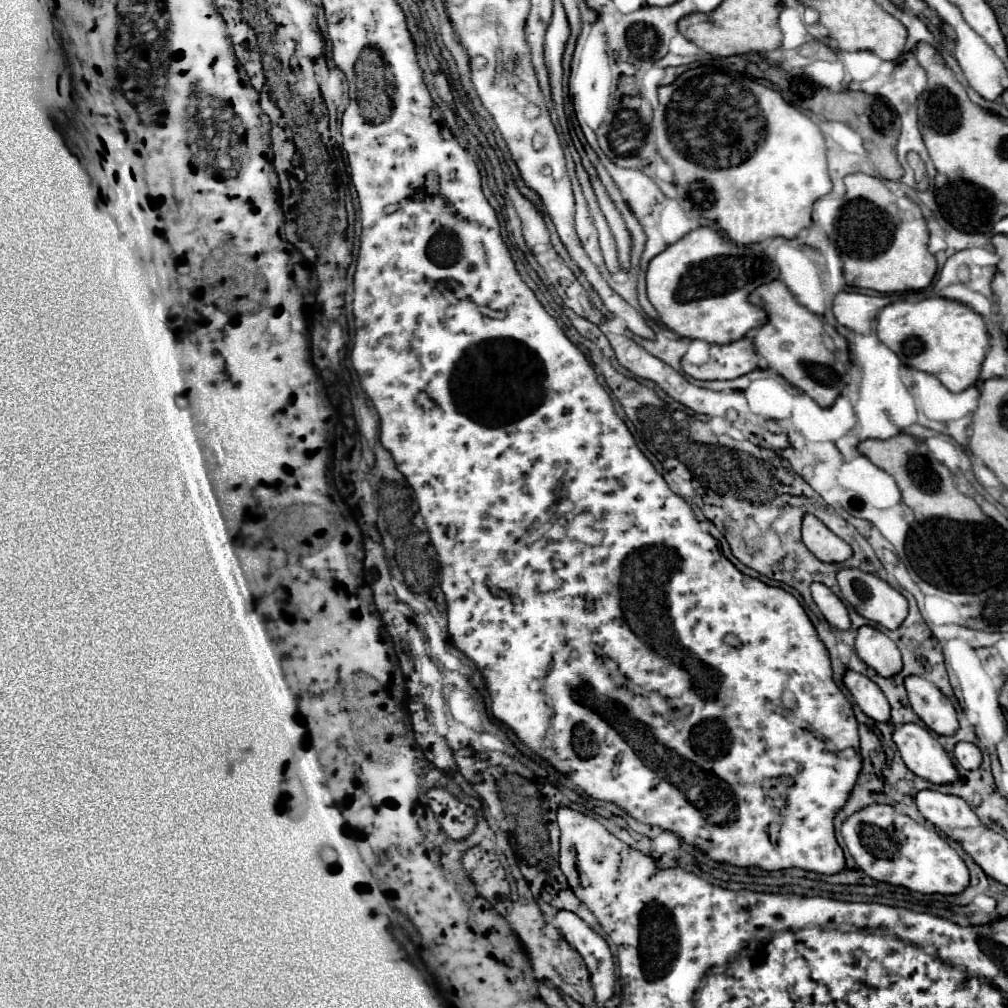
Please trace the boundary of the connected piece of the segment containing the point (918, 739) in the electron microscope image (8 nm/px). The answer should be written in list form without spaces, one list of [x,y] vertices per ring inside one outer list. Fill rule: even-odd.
[[[906,723],[900,727],[900,731],[894,731],[892,739],[896,741],[904,763],[914,775],[936,785],[958,781],[958,769],[928,729]]]

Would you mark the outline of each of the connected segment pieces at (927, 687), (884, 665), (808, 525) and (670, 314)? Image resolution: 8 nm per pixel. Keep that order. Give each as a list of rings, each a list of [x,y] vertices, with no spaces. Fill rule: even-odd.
[[[906,677],[906,691],[914,713],[936,735],[954,735],[958,731],[958,715],[950,699],[924,677]]]
[[[860,627],[856,637],[856,651],[860,659],[872,667],[880,677],[894,677],[902,669],[902,655],[888,635],[874,627]]]
[[[804,515],[802,539],[804,539],[804,545],[824,563],[844,563],[852,557],[850,545],[840,537],[836,537],[814,515]]]
[[[698,227],[690,231],[680,241],[668,245],[660,255],[656,255],[648,265],[648,299],[656,307],[662,323],[684,339],[702,339],[706,343],[732,343],[742,339],[750,329],[766,323],[766,313],[748,301],[748,295],[764,283],[778,279],[778,267],[764,255],[754,253],[744,245],[722,237],[710,227]]]

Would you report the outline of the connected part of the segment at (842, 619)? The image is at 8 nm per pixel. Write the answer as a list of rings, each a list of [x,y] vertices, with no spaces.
[[[812,583],[812,599],[816,601],[816,605],[820,607],[822,615],[826,617],[826,621],[830,625],[834,625],[836,629],[842,629],[842,631],[848,631],[852,621],[850,621],[850,615],[844,607],[844,603],[822,583]]]

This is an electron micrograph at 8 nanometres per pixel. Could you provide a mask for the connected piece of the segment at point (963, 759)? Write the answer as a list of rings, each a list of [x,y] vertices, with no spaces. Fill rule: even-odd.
[[[958,743],[954,747],[954,757],[962,769],[978,769],[982,765],[982,753],[974,743]]]

